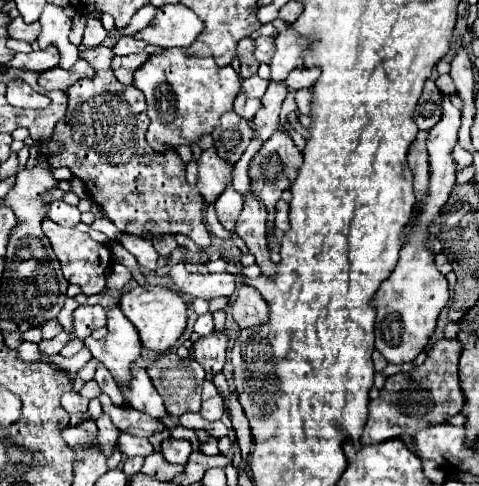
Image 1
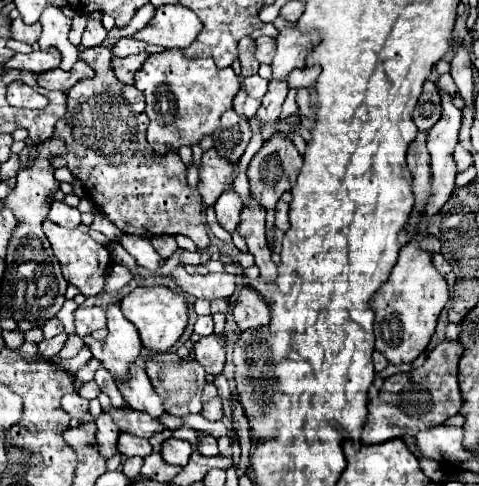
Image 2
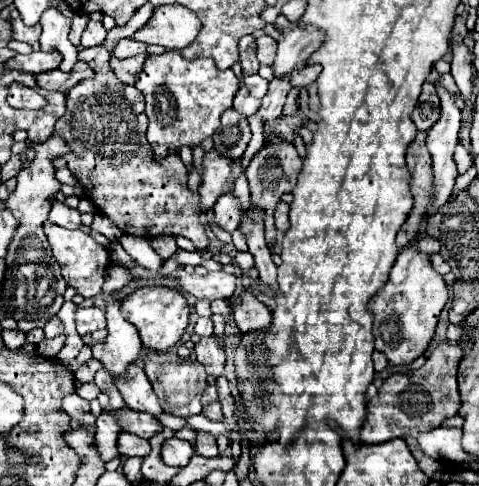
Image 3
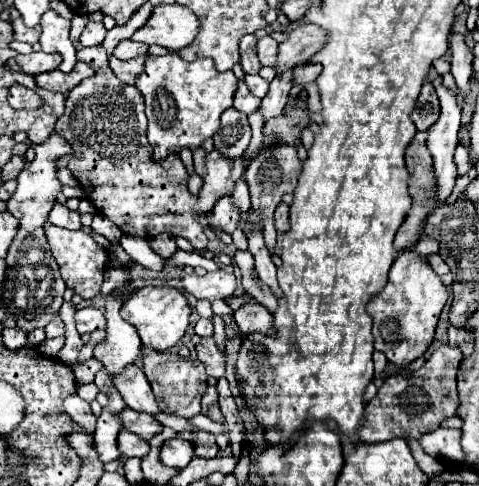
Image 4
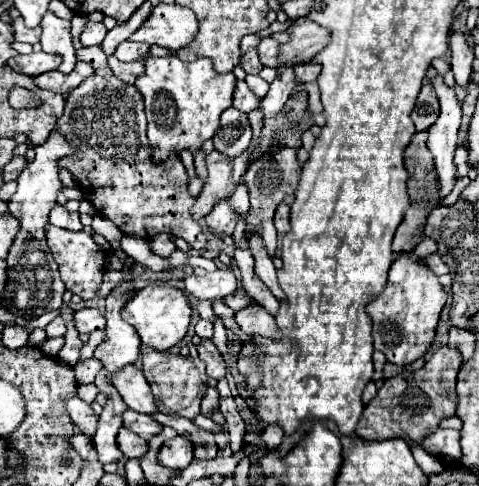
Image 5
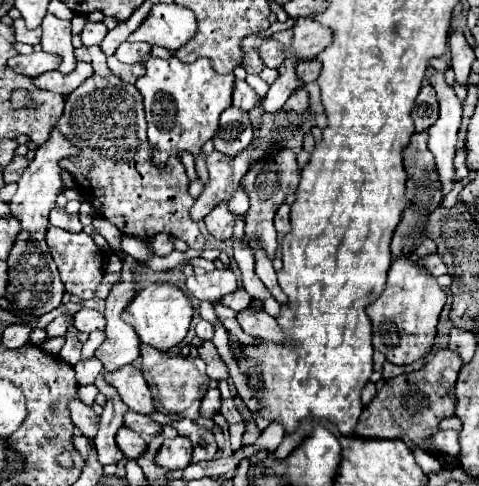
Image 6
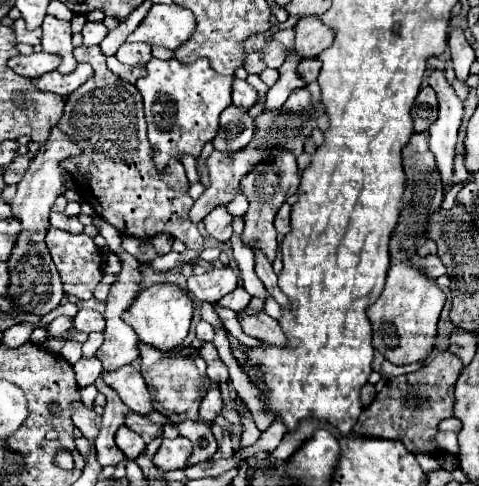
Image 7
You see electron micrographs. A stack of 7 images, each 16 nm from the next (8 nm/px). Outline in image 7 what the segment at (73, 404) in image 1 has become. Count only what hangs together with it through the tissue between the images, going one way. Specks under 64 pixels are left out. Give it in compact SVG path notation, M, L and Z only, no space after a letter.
M80 400L72 402L70 408L72 408L74 426L82 432L82 436L86 436L90 442L94 442L94 438L98 434L98 428L100 428L100 416L92 408L84 406Z

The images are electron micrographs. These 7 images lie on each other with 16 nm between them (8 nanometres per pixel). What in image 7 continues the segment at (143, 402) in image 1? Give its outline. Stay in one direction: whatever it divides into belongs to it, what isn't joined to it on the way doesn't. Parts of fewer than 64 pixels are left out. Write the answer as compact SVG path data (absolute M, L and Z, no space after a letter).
M122 366L114 372L104 374L104 382L112 386L122 402L138 414L150 414L152 408L152 394L148 392L148 386L144 384L144 378L138 368L134 366Z

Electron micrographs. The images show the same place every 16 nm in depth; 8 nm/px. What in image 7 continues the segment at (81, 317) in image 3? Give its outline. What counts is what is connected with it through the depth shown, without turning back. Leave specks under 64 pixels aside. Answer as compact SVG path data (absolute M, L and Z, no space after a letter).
M82 308L76 316L74 316L74 328L78 332L102 332L106 326L106 320L104 316L98 312L98 310L86 310Z

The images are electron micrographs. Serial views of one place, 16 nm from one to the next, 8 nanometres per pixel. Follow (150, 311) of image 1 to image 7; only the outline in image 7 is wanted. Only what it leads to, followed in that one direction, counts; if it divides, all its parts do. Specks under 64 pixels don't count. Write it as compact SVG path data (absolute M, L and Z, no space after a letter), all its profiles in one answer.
M154 284L144 288L136 296L134 304L128 306L126 312L122 314L122 320L134 328L140 342L160 348L162 352L168 352L174 346L182 344L182 340L186 338L192 314L194 314L194 304L184 290L180 290L176 284Z

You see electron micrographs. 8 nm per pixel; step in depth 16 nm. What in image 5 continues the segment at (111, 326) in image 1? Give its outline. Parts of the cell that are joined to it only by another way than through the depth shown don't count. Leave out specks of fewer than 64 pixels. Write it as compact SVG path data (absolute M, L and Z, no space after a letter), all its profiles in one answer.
M128 260L128 264L124 264L126 282L114 288L110 296L106 298L106 312L104 312L108 320L106 340L94 350L94 358L98 358L110 374L132 364L140 356L138 332L128 322L124 322L120 316L122 306L132 296L132 278L130 278L132 264L134 260Z

